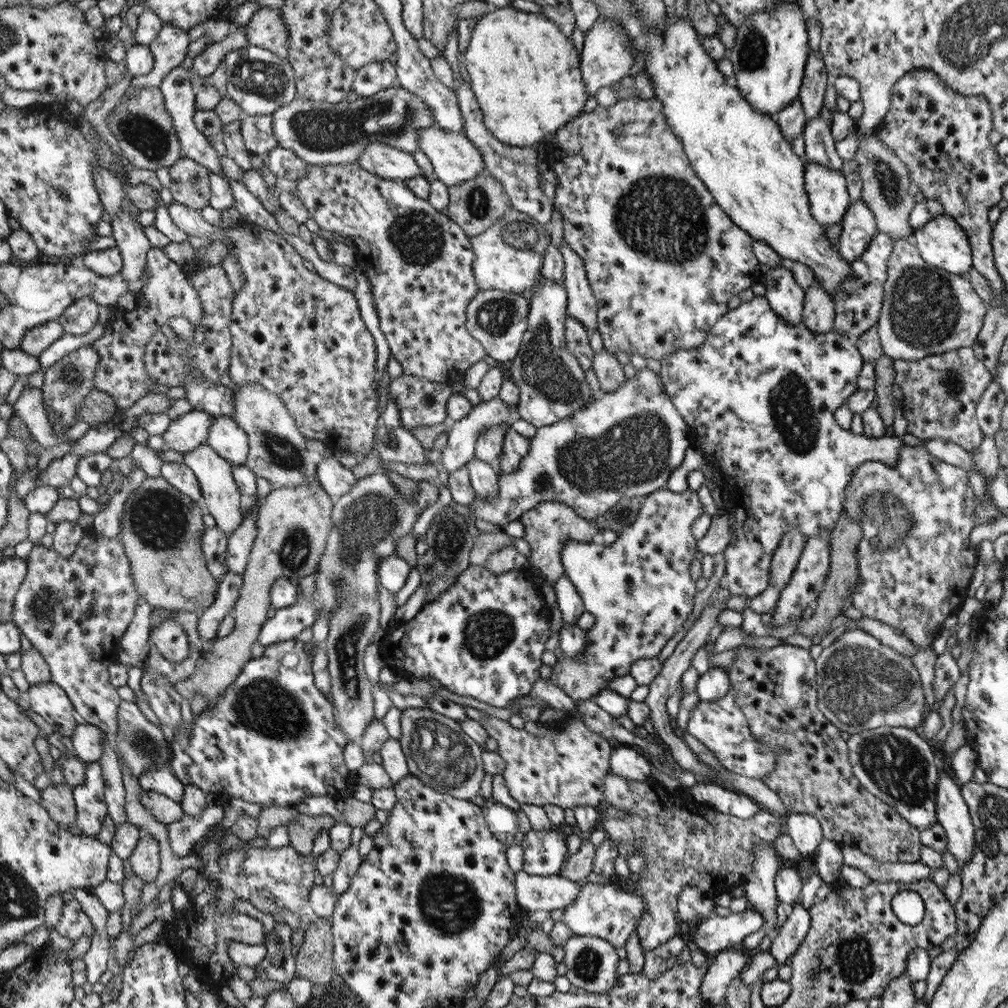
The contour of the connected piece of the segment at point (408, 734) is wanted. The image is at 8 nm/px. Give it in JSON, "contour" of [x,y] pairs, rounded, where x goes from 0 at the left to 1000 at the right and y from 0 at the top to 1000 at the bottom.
{"contour":[[[427,702],[401,703],[398,709],[398,730],[395,734],[408,768],[428,779],[433,786],[443,787],[462,795],[475,788],[481,767],[476,751],[479,744],[460,726],[457,716]]]}

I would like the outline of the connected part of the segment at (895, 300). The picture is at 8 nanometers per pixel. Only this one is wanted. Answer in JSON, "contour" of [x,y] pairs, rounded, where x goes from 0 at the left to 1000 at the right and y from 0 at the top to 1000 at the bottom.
{"contour":[[[892,236],[886,241],[886,249],[880,265],[881,274],[877,281],[876,305],[869,322],[876,350],[886,357],[914,357],[930,350],[965,344],[969,332],[975,325],[980,304],[968,292],[958,274],[942,272],[921,262],[913,254],[907,239],[901,236]]]}

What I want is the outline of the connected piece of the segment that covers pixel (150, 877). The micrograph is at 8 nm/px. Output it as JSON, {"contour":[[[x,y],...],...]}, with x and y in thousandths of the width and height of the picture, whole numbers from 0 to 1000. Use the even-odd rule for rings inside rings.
{"contour":[[[142,826],[128,851],[133,868],[141,872],[149,881],[158,869],[160,859],[158,839],[159,837],[151,828]]]}

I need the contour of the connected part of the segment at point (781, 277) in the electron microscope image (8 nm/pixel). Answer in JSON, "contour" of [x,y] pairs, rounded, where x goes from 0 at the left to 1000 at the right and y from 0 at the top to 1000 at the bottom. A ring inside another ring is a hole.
{"contour":[[[775,258],[775,262],[764,267],[756,281],[760,286],[759,295],[766,309],[774,315],[778,315],[782,322],[790,324],[796,321],[799,288],[790,282],[784,261]]]}

